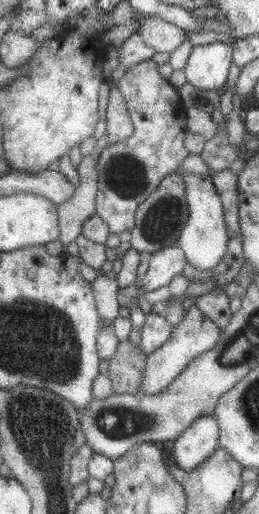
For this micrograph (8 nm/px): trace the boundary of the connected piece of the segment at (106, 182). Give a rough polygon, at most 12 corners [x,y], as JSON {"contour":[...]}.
{"contour":[[148,60],[119,81],[135,132],[99,155],[97,215],[133,230],[181,172],[189,108]]}

